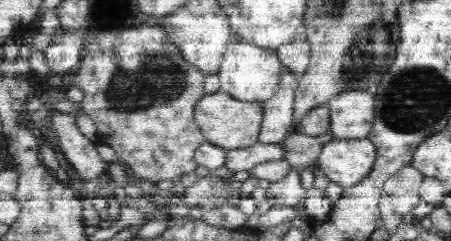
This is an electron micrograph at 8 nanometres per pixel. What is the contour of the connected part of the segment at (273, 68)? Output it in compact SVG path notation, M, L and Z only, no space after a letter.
M234 40L228 44L219 71L220 89L246 102L265 102L278 87L282 75L282 64L274 50L258 47L254 43Z

